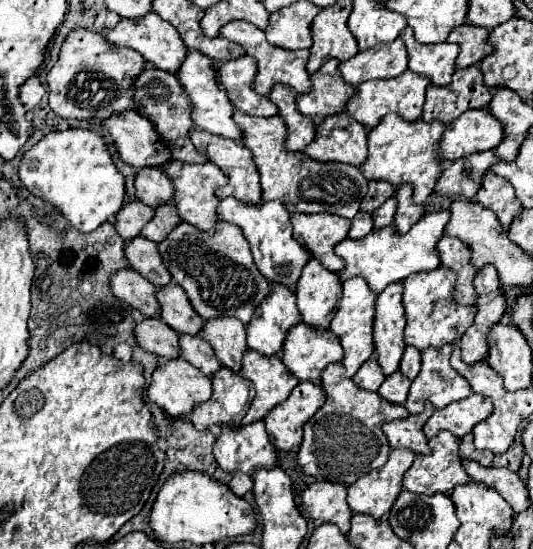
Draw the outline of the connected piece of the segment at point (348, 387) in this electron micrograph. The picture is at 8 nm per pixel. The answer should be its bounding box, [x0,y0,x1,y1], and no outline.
[299,364,409,486]

